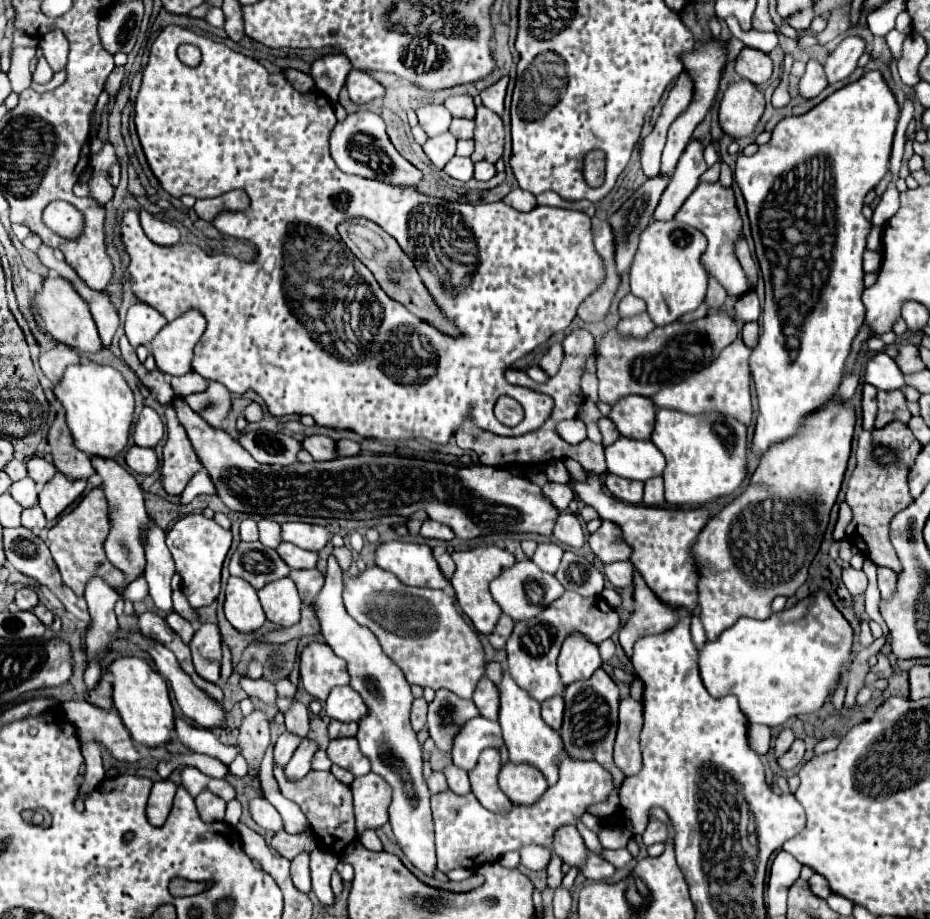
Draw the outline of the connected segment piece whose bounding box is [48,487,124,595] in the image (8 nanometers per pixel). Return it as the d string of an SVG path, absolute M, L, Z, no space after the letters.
M92 489L80 503L78 507L64 515L50 531L48 531L48 543L50 543L50 551L52 557L60 569L62 581L76 593L82 595L86 581L94 575L106 579L112 587L120 587L120 583L124 583L124 573L120 573L120 569L116 569L104 553L104 541L108 537L110 531L110 519L108 519L108 503L104 497L104 491Z

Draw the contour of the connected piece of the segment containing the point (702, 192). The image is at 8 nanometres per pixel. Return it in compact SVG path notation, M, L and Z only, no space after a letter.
M700 183L692 191L692 195L684 201L684 205L680 207L680 211L676 213L674 219L682 221L690 227L696 227L698 231L702 231L706 235L708 249L702 255L702 263L704 263L706 271L720 281L720 285L726 289L728 295L740 297L740 295L744 295L746 291L752 289L752 283L748 281L742 265L734 257L734 245L736 245L736 239L742 233L742 219L740 219L732 189L726 189L720 183L712 183L712 185L710 183Z

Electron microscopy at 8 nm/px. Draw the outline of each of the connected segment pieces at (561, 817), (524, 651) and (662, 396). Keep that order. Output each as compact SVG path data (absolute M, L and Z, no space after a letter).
M568 755L562 757L560 779L554 787L548 787L546 793L532 805L512 805L512 811L506 815L496 815L484 809L478 799L468 795L456 795L452 791L442 791L430 797L432 817L436 827L436 857L438 869L448 873L456 867L472 869L484 863L498 861L506 851L520 851L524 845L542 845L552 847L554 833L562 825L574 825L578 817L586 813L588 805L600 803L614 789L612 775L594 761L576 761Z
M566 591L560 599L552 601L536 619L516 621L514 631L506 643L508 651L508 671L512 679L528 691L536 701L546 701L554 695L562 695L564 687L556 669L556 659L560 655L560 647L570 633L584 635L590 643L600 645L610 639L618 631L618 613L600 597L580 597L574 591Z
M738 337L732 345L728 345L720 353L720 357L712 365L708 365L702 371L698 371L696 375L676 383L674 387L664 387L664 391L658 391L650 399L658 409L662 409L662 407L664 409L676 409L676 411L690 413L690 415L708 413L708 411L720 411L720 413L730 415L730 417L742 421L744 425L748 425L750 419L752 419L748 357L750 357L750 349Z

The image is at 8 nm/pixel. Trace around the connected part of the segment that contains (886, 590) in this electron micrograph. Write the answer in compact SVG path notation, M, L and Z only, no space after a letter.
M878 567L878 589L884 599L890 599L896 591L896 573L888 567Z

